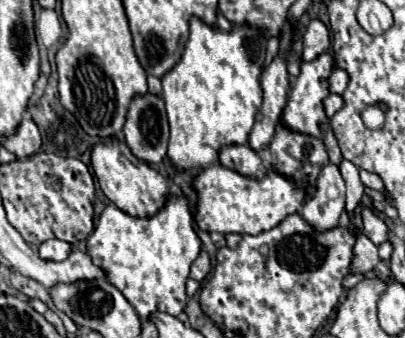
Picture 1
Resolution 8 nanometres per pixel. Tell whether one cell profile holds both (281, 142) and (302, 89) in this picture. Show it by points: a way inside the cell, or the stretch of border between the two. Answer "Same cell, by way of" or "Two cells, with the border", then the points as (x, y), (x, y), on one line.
Two cells, with the border (280, 124), (283, 128), (288, 128), (289, 132), (301, 133), (302, 135), (316, 137), (317, 140), (323, 141), (326, 151), (329, 155), (329, 162)

